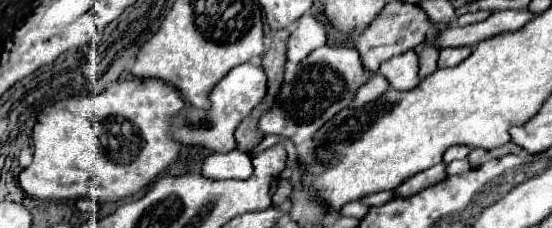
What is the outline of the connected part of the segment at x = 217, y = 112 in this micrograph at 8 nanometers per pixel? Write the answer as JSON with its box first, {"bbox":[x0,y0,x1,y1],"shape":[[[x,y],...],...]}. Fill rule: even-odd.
{"bbox":[173,62,267,152],"shape":[[[251,62],[235,66],[211,92],[211,108],[209,110],[197,110],[187,106],[177,118],[173,126],[173,136],[183,146],[203,146],[213,152],[229,152],[233,150],[233,132],[239,120],[251,114],[251,110],[265,98],[267,94],[267,76],[261,70],[261,66],[255,66]]]}

